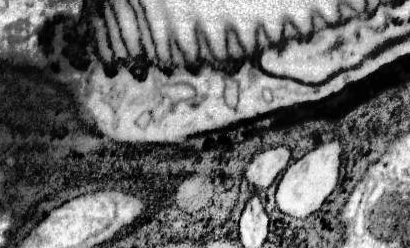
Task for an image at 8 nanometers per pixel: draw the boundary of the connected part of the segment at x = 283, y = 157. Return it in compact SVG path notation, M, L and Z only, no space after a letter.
M275 146L275 148L267 148L263 152L257 152L245 170L249 186L257 188L259 192L269 188L271 182L277 178L277 174L281 170L285 170L289 160L291 160L289 146Z

